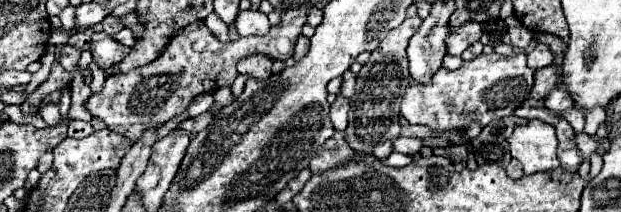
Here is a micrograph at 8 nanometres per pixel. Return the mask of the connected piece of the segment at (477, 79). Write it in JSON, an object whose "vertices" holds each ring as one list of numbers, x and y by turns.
{"vertices":[[523,53,511,57,479,55,473,61,465,61,461,69,439,69,431,85,409,83,401,101,401,115,409,123,427,125,433,131,463,129,471,121,479,121,483,127,499,117,509,117,529,97,533,87,533,71,527,69,527,57]]}

